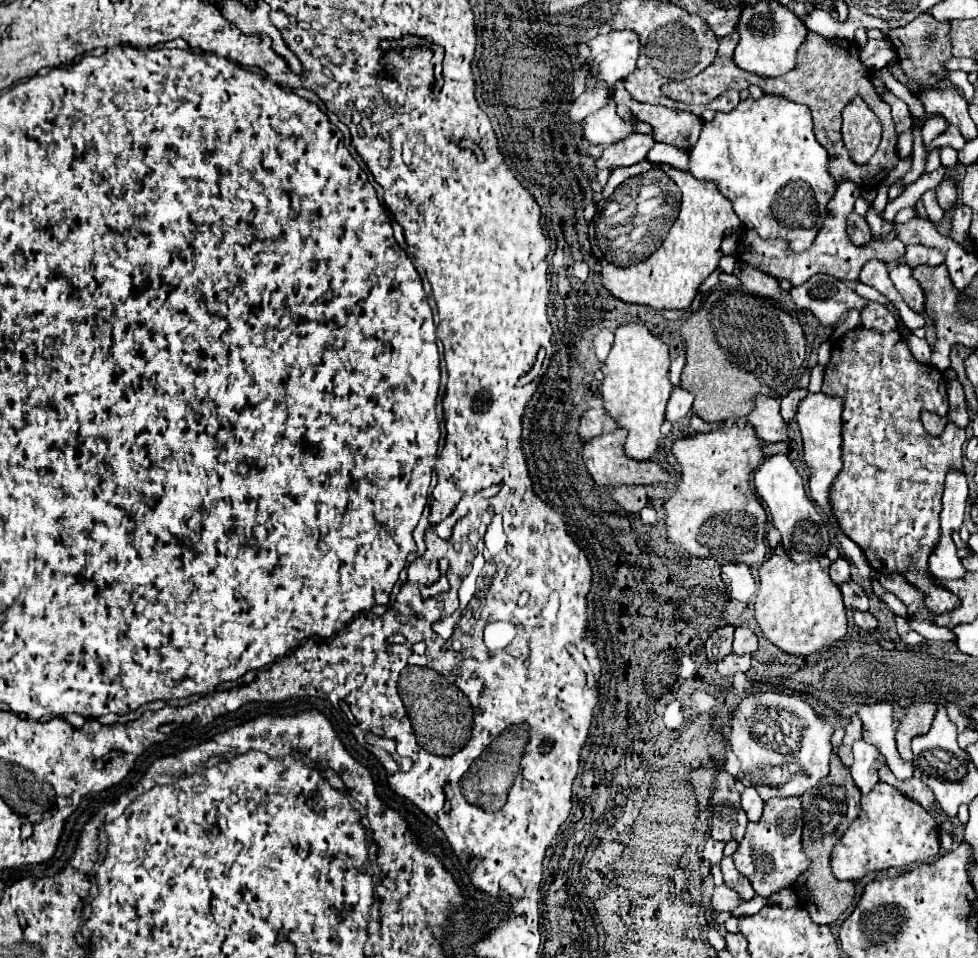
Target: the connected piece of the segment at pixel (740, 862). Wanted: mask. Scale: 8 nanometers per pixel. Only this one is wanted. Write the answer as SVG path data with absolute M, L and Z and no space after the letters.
M777 797L769 799L763 809L763 817L757 823L747 825L745 839L739 843L739 849L733 853L735 867L745 875L755 893L769 897L771 893L789 887L795 879L807 871L810 860L801 847L801 829L803 829L803 811L797 797Z

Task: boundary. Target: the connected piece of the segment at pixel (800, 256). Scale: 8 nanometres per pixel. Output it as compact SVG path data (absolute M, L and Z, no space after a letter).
M843 181L837 187L837 195L833 197L833 219L829 219L829 223L825 223L825 227L821 227L821 235L817 235L817 239L813 241L813 247L809 247L801 253L785 251L783 241L765 241L757 235L755 229L745 229L741 243L737 247L739 261L743 265L755 267L763 273L769 273L777 279L789 279L793 285L805 283L813 273L827 273L827 275L833 275L835 279L853 283L859 279L863 265L871 259L879 259L883 263L897 263L905 255L905 245L899 239L873 239L865 247L857 247L849 241L847 231L845 231L845 223L847 223L849 211L854 210L854 203L860 196L861 189L855 183Z

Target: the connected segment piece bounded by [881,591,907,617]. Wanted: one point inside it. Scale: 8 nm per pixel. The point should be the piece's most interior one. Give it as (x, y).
(897, 608)

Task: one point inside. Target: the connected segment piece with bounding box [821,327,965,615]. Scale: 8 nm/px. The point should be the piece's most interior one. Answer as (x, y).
(888, 493)

